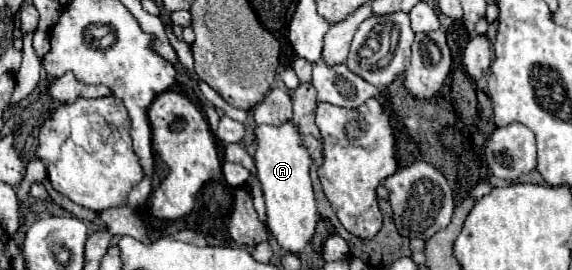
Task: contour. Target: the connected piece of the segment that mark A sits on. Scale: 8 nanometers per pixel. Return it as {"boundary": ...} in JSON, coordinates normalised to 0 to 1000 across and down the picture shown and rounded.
{"boundary":[[[509,441],[495,448],[491,463],[449,463],[446,522],[449,559],[442,589],[449,611],[449,656],[463,715],[470,856],[498,930],[526,937],[547,878],[554,826],[554,767],[540,656],[540,619],[547,604],[540,552],[533,544],[523,470]]]}

